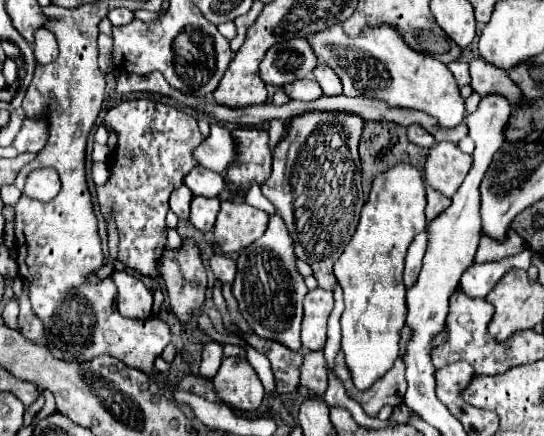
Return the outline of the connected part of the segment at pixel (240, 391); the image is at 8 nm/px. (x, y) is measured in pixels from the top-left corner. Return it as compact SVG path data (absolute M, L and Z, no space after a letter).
M225 357L217 375L211 379L223 403L241 411L257 411L265 391L255 369L241 357Z

